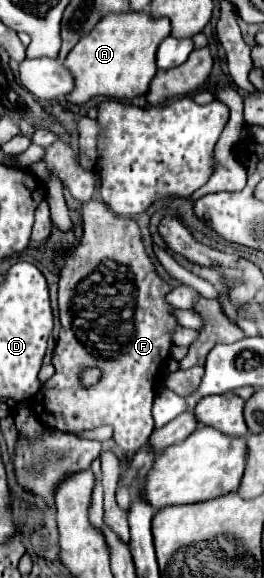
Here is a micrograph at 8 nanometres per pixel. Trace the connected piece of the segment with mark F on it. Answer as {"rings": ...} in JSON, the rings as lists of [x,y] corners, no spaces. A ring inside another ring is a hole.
{"rings":[[[56,140],[54,146],[46,150],[44,160],[32,164],[30,170],[40,180],[48,180],[50,172],[58,174],[62,184],[68,186],[70,194],[82,202],[82,238],[68,252],[56,254],[56,264],[60,266],[60,280],[58,280],[60,334],[52,354],[56,374],[41,386],[40,402],[46,412],[38,412],[38,416],[44,426],[66,434],[78,434],[110,424],[114,426],[116,444],[128,454],[134,454],[140,450],[140,444],[148,442],[154,430],[150,410],[156,396],[156,382],[162,374],[162,362],[168,358],[172,346],[172,332],[178,326],[176,318],[170,314],[172,306],[164,302],[164,296],[168,294],[170,288],[156,276],[152,262],[144,252],[138,224],[128,216],[116,216],[106,204],[92,202],[94,180],[98,178],[98,174],[82,170],[72,148],[66,142]],[[86,364],[96,364],[104,372],[102,380],[90,390],[84,390],[78,384],[78,370],[84,368]]]}

